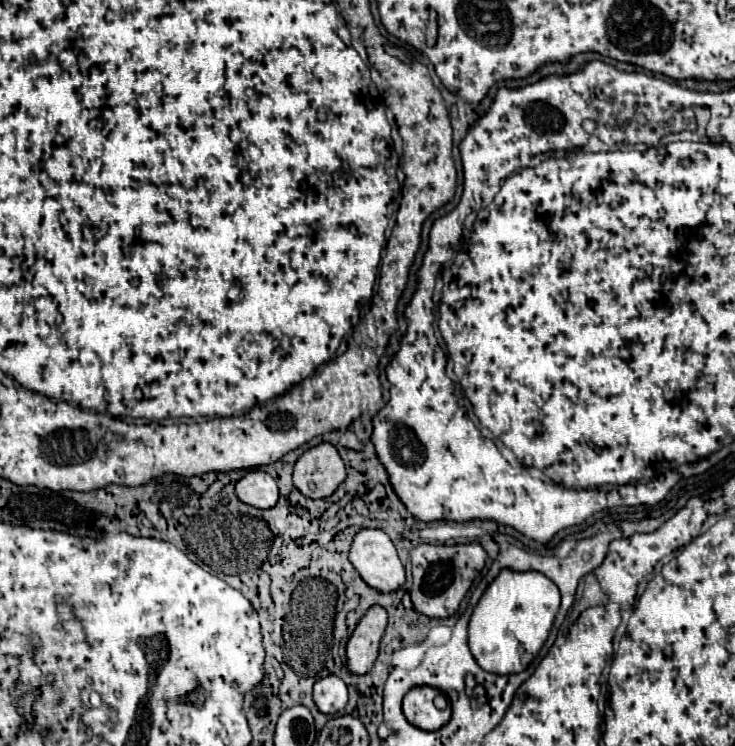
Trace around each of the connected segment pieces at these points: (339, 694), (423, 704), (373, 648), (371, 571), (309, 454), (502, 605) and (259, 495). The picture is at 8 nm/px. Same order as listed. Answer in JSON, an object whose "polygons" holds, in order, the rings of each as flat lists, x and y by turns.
{"polygons":[[[338,676,320,678,314,684,314,702,322,714,334,716,338,712,344,712,348,702,346,684]],[[430,686,412,688,402,702,402,710,406,720,420,730,438,730,450,720,450,710,438,710,434,706,434,698,440,692]],[[372,606,358,622,354,634,346,644,346,668,352,674,366,674,376,662,378,644,386,630,388,614,382,606]],[[364,528,356,534,350,548,350,562,362,580,382,594,396,592,406,582,404,566,392,540,378,528]],[[322,442,306,450,294,464,294,486,308,498,326,498,346,480,346,468,338,450]],[[502,570,482,594,468,626,468,646,478,666,492,674,522,672,524,660,534,660,546,642,558,608,558,586,544,574]],[[252,470,236,482,236,496,254,508,272,508,278,502,278,486,268,472]]]}

